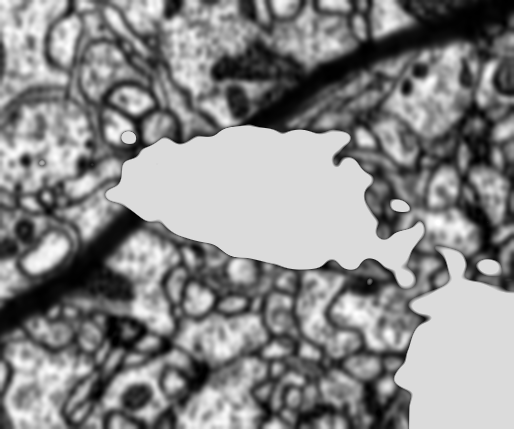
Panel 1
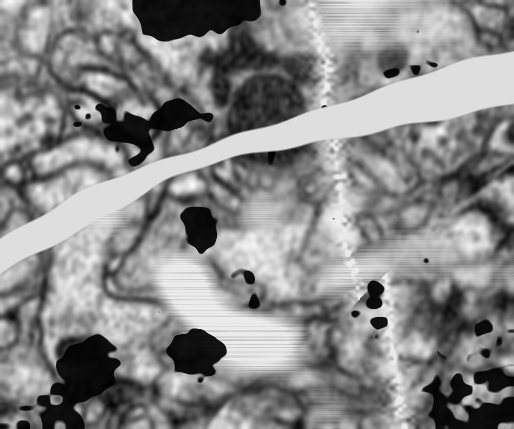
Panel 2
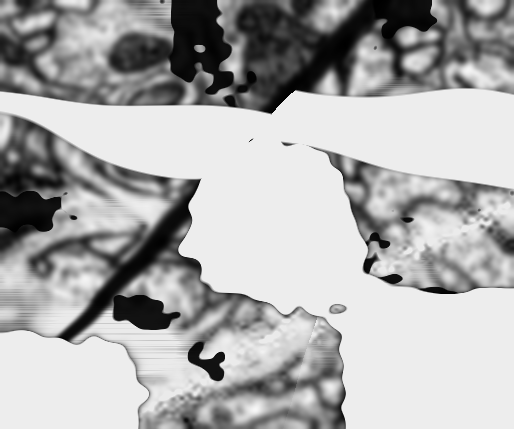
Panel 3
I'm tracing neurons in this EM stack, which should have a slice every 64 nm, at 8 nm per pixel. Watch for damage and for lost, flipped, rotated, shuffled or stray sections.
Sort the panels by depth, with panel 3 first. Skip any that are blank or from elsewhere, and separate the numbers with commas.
3, 2, 1

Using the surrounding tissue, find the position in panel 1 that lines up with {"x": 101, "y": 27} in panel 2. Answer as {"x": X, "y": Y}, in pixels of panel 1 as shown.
{"x": 125, "y": 38}

